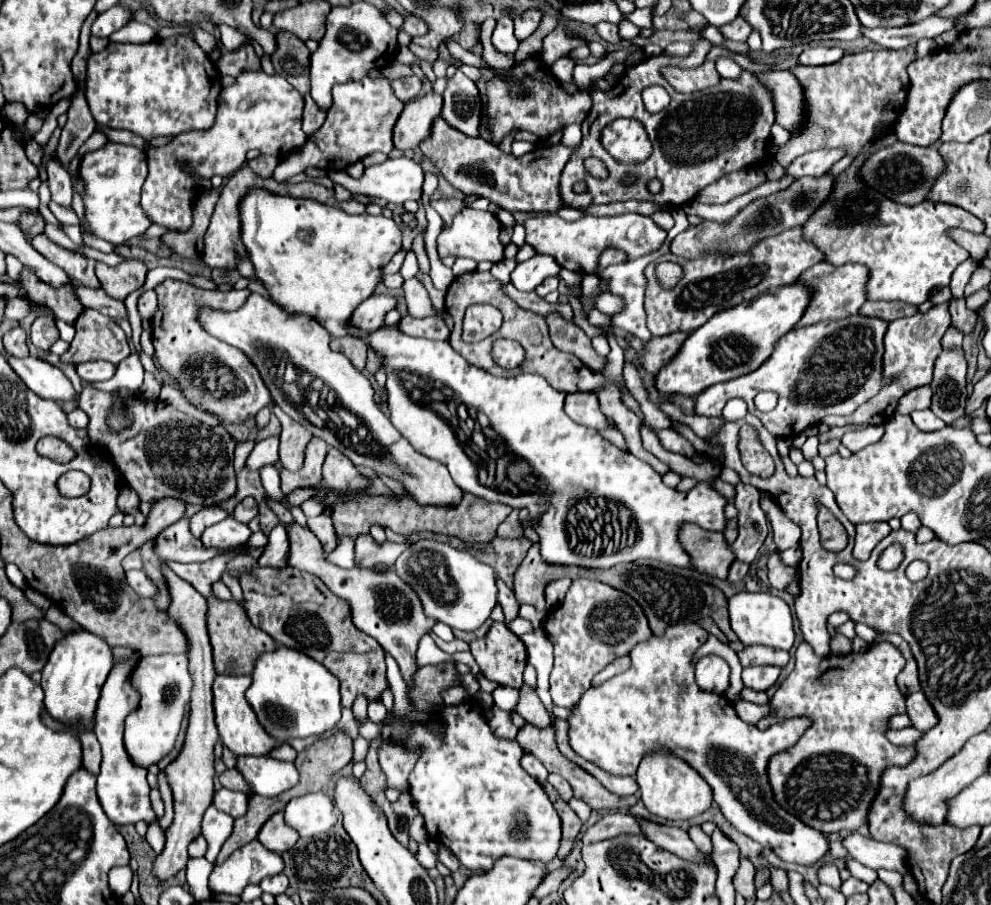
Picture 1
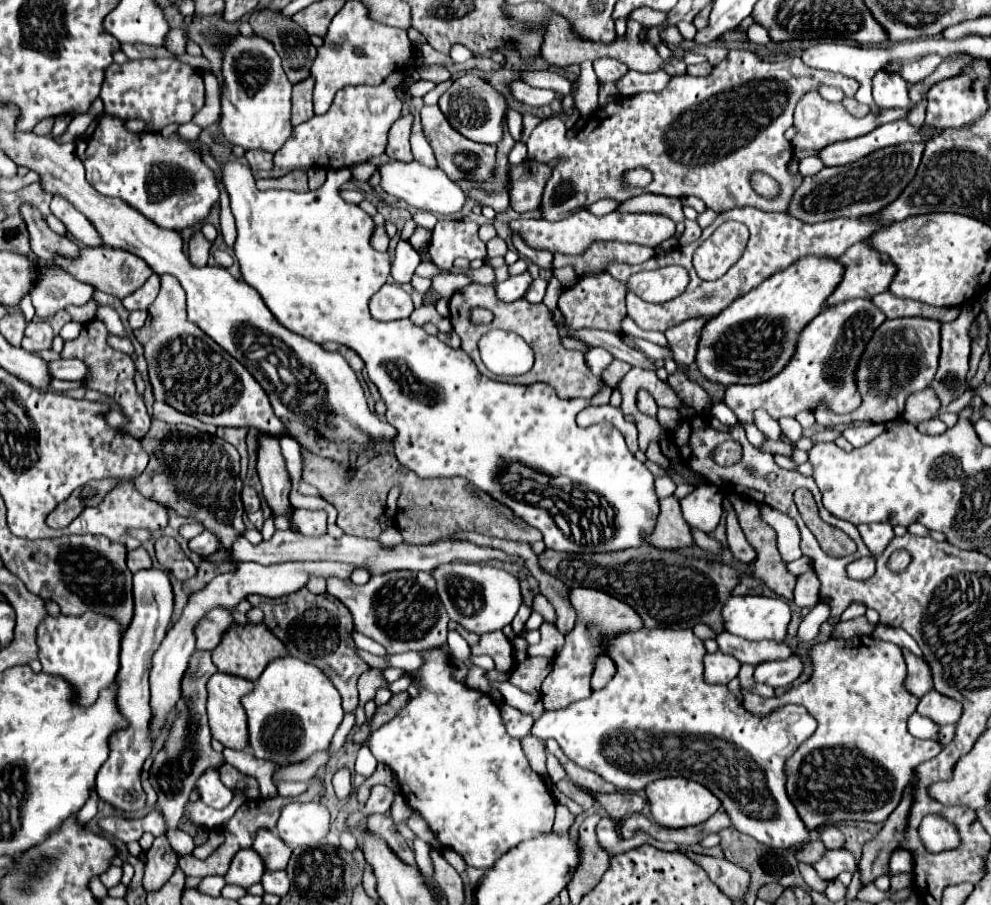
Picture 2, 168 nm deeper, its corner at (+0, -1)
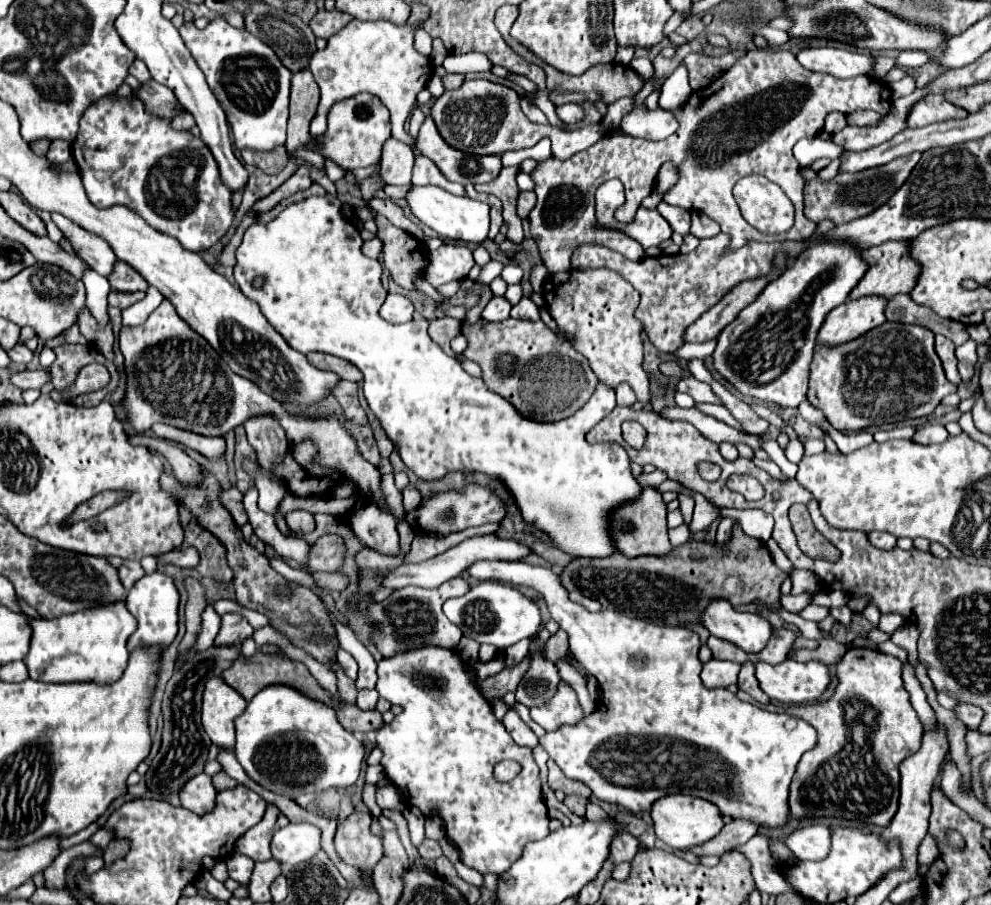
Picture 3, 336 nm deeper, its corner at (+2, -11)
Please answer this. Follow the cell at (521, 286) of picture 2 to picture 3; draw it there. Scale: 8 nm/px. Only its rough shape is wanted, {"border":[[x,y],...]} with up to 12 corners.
{"border":[[493,296],[481,318],[503,322],[509,318],[511,304],[501,296]]}

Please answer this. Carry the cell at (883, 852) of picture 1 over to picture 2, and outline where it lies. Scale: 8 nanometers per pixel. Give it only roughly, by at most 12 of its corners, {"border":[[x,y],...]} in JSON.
{"border":[[823,826],[821,840],[829,850],[843,848],[845,836],[837,826]]}

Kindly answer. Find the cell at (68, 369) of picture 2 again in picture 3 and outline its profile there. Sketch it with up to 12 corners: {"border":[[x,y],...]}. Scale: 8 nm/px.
{"border":[[25,370],[11,378],[19,390],[41,388],[49,382],[45,370]]}

